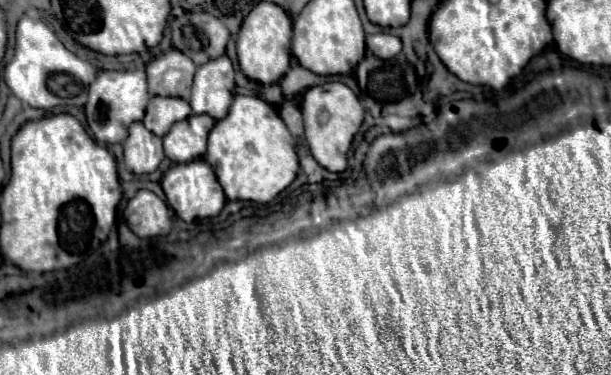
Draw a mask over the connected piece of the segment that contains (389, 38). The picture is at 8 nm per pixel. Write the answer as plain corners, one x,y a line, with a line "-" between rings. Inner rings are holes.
376,33
366,37
366,47
380,59
392,59
394,55
400,53
402,41
392,33

